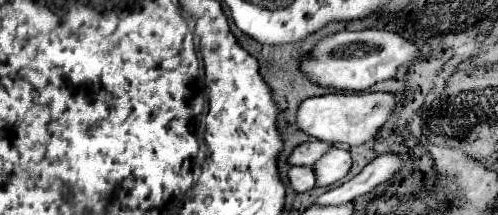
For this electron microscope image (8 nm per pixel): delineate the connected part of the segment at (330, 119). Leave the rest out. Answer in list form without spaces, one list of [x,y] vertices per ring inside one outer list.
[[[331,93],[321,97],[309,97],[301,101],[297,109],[297,127],[299,131],[327,143],[339,141],[347,145],[361,145],[375,137],[377,129],[389,119],[393,107],[393,93]]]

